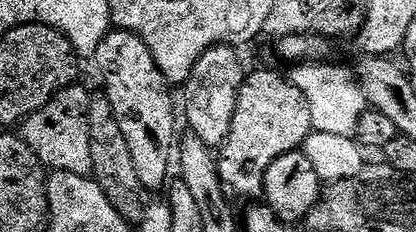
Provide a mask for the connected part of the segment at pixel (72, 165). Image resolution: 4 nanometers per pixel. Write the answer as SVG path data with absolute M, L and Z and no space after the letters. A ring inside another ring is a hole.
M77 82L64 88L50 98L42 110L34 110L19 125L18 134L34 154L44 163L45 169L52 172L69 172L79 176L91 177L94 166L91 158L90 134L88 133L88 103L90 92Z

